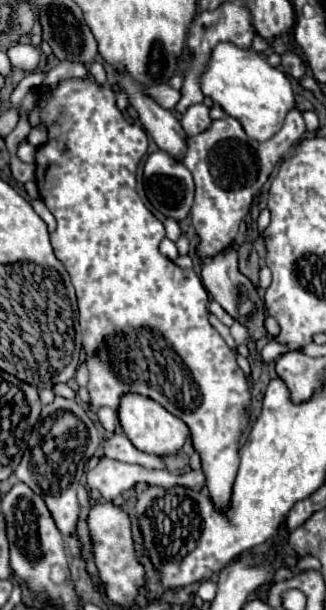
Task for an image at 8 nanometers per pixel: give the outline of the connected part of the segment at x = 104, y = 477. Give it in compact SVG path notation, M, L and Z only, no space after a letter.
M101 458L101 462L87 472L87 486L101 492L107 502L119 498L119 494L131 490L135 484L155 484L169 488L181 484L187 488L205 488L205 472L189 470L185 476L175 476L169 470L147 470L137 464L123 464L117 460Z

